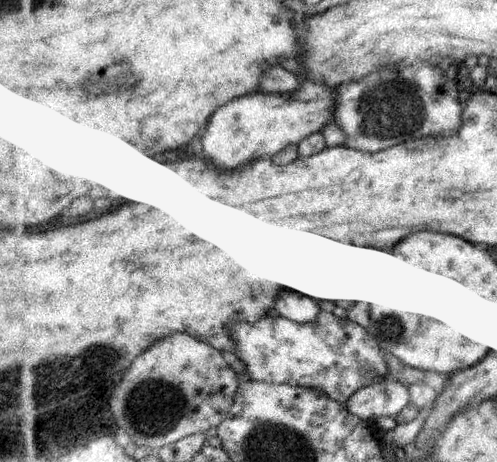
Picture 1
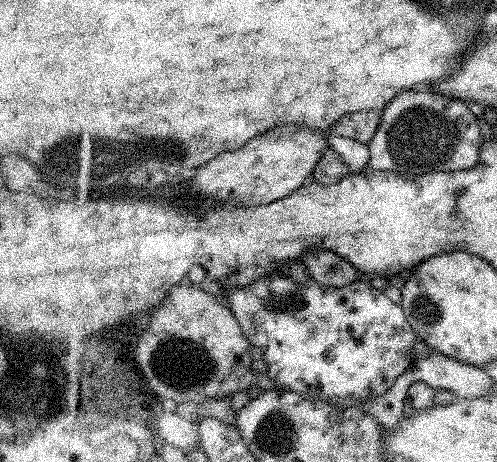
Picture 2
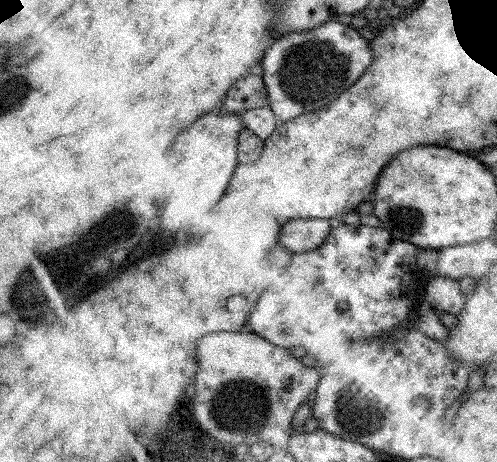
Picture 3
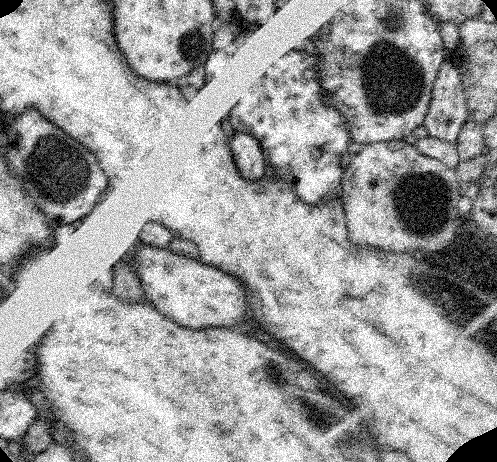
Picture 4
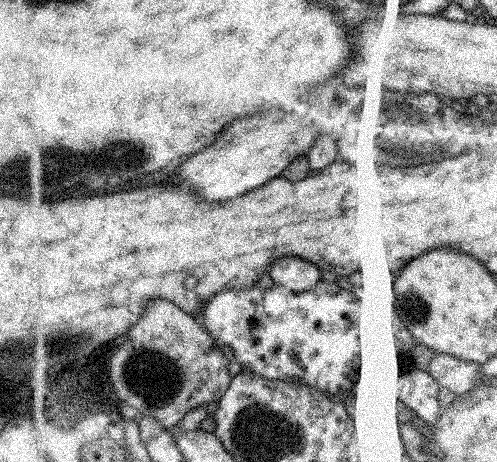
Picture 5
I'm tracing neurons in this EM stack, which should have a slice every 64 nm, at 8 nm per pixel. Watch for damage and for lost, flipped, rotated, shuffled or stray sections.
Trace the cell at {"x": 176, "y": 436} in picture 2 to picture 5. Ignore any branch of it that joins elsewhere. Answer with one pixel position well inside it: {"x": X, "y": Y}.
{"x": 165, "y": 450}

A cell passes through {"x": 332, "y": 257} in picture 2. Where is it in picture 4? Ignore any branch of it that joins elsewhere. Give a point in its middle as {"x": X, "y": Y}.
{"x": 247, "y": 155}

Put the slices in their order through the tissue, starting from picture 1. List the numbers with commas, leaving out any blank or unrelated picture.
1, 4, 5, 3, 2

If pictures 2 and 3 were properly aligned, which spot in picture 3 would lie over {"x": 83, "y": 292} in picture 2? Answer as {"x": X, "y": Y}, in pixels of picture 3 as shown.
{"x": 113, "y": 395}

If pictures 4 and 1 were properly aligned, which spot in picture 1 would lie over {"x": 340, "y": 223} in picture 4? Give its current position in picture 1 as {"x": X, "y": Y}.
{"x": 186, "y": 327}

